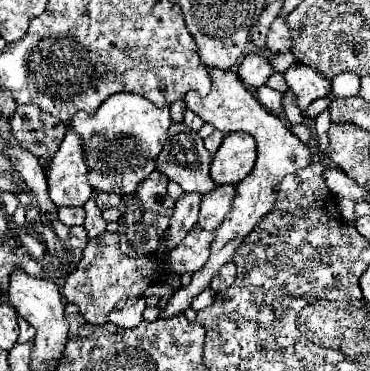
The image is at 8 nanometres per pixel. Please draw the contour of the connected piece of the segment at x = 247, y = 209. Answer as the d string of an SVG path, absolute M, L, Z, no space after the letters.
M212 69L212 91L206 97L200 97L196 91L186 93L184 103L188 105L188 109L192 113L196 113L198 117L202 117L206 123L210 123L214 129L222 131L224 135L228 133L236 133L236 131L244 131L248 135L252 135L256 139L258 145L258 159L256 165L252 169L252 173L242 179L236 185L236 197L232 203L232 211L226 215L224 223L214 231L214 241L210 247L210 259L206 261L206 265L192 275L190 285L180 287L172 299L166 303L166 307L160 313L160 319L170 319L176 317L178 313L184 313L192 299L210 287L212 277L220 271L222 265L226 265L228 261L232 261L232 255L236 251L236 247L240 245L240 241L244 241L244 235L248 235L248 231L252 231L256 227L256 223L262 221L262 217L272 209L274 201L276 201L276 191L282 183L284 175L294 175L296 171L308 167L312 163L312 153L310 147L300 143L300 139L296 139L288 127L272 113L268 113L264 107L260 107L258 99L254 97L254 93L250 93L244 83L238 79L236 73L232 71L222 71L222 69Z

